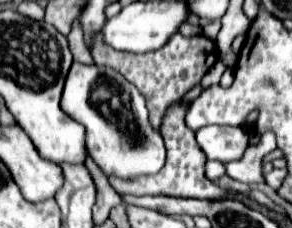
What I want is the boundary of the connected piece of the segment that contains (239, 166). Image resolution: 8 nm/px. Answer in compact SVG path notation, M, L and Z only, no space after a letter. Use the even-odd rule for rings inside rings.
M265 132L261 136L259 144L247 146L245 156L241 156L241 160L225 162L227 176L231 176L233 180L239 180L239 182L245 182L245 184L259 184L259 182L263 182L261 160L271 150L275 150L275 136L271 132Z

